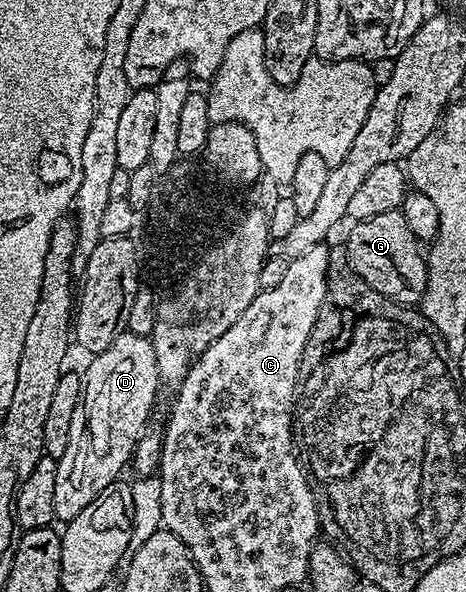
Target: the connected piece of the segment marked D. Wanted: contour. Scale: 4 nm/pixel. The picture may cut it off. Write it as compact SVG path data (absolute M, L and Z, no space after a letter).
M128 333L115 336L110 346L93 355L84 369L81 398L72 416L68 448L57 458L52 508L59 523L65 524L80 516L108 484L119 481L121 474L118 473L131 465L138 439L147 429L146 421L160 387L156 352L145 333Z

